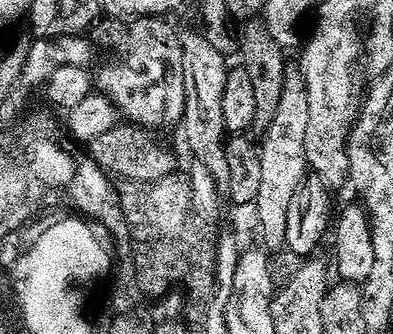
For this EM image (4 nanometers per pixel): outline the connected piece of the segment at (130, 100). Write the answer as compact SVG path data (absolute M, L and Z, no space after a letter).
M138 16L132 19L100 18L90 29L93 45L105 48L112 55L97 72L94 84L99 95L107 96L125 121L149 130L179 125L184 115L184 79L182 78L182 46L179 31L167 24L167 19L159 16Z

